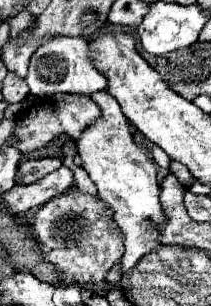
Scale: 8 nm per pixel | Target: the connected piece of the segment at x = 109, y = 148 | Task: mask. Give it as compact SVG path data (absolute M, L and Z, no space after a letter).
M94 92L90 98L94 98L94 102L100 106L102 116L80 134L76 148L82 158L82 168L98 188L98 196L114 210L114 220L124 232L126 252L122 256L120 272L126 274L142 254L160 246L158 230L164 222L164 212L158 198L160 188L156 180L156 164L148 156L148 148L134 140L130 124L118 108L118 102L108 92Z

